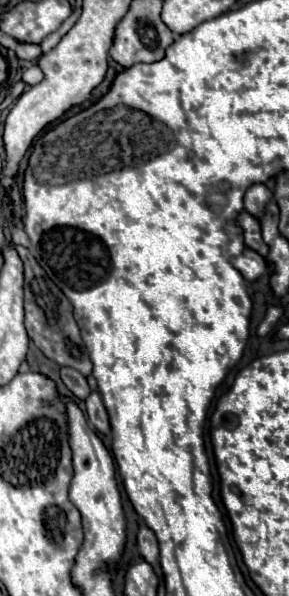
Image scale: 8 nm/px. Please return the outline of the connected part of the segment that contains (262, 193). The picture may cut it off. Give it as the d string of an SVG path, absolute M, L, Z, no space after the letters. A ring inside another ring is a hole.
M254 183L252 187L248 187L248 191L246 191L246 195L244 195L244 209L246 209L248 213L252 213L256 219L260 219L262 213L264 213L266 203L268 203L268 199L270 199L270 195L272 195L272 193L268 191L266 185Z

